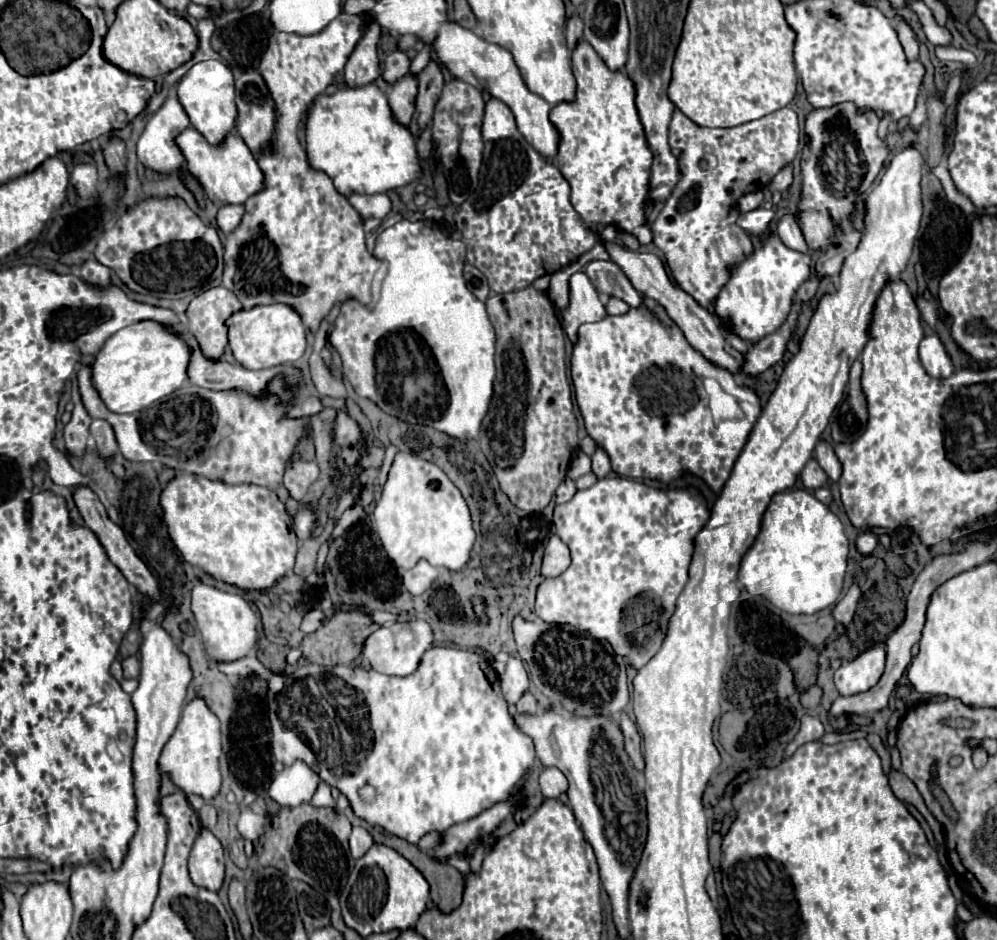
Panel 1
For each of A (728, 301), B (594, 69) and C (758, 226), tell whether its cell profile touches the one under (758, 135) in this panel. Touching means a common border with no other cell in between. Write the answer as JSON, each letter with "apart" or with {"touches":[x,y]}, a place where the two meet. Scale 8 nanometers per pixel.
{"A":{"touches":[728,274]},"B":{"touches":[651,234]},"C":{"touches":[740,226]}}

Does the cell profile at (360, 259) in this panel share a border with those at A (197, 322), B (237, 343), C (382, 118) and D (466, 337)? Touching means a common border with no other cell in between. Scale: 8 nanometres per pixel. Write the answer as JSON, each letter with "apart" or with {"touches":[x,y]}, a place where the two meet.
{"A":{"touches":[233,294]},"B":{"touches":[283,304]},"C":{"touches":[324,173]},"D":{"touches":[357,300]}}

